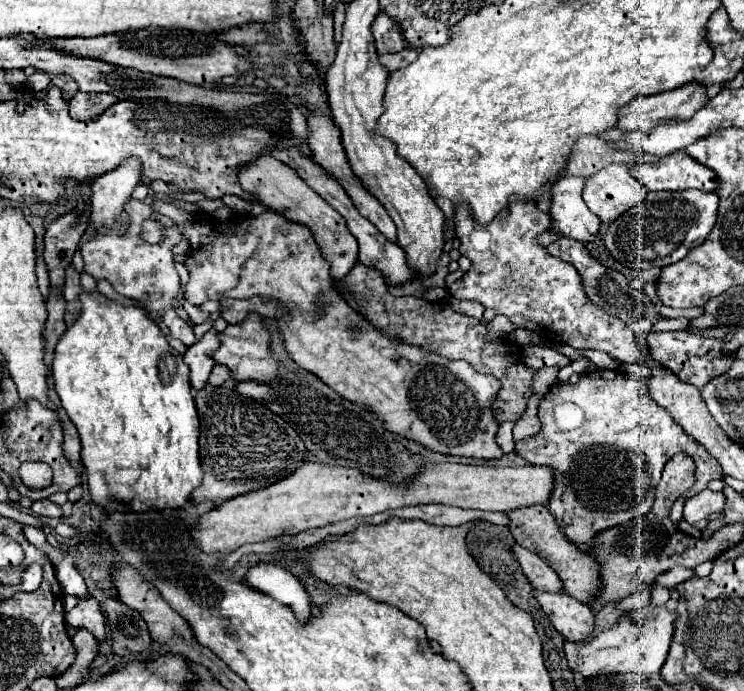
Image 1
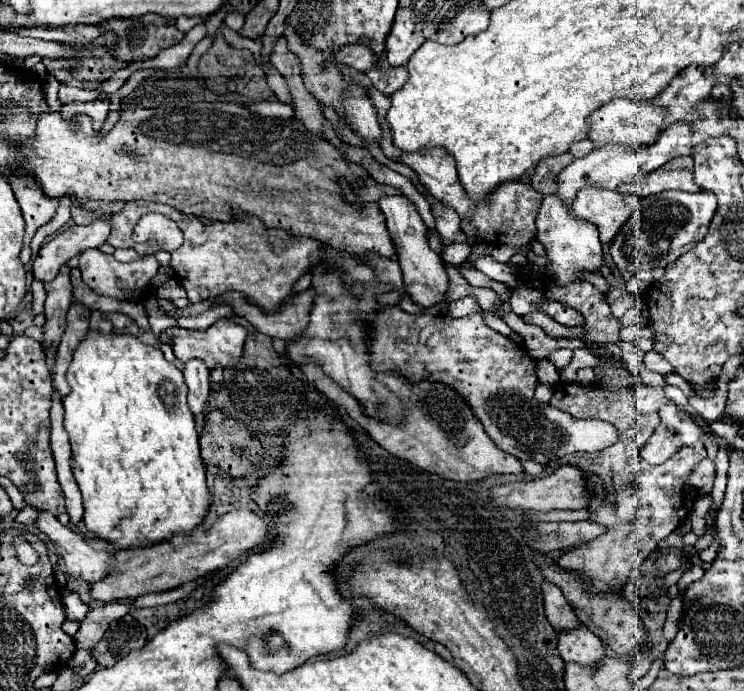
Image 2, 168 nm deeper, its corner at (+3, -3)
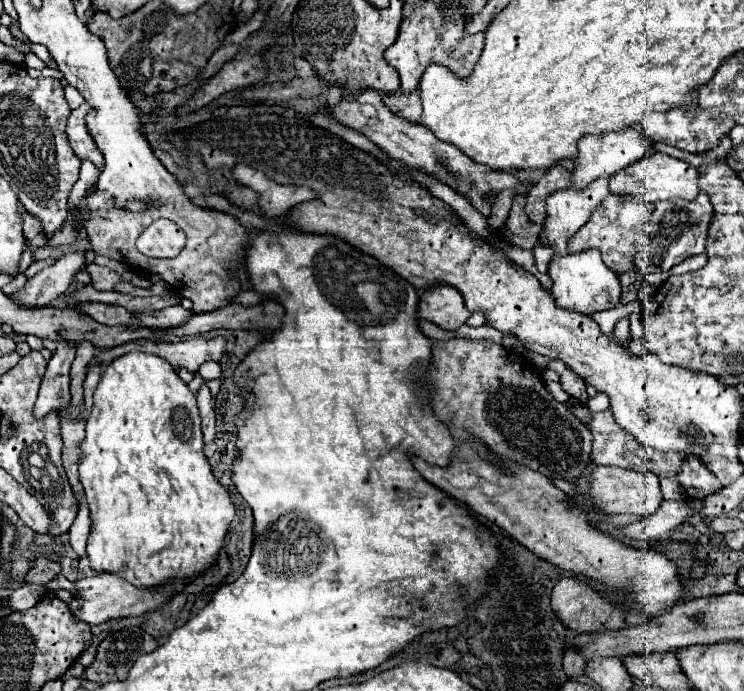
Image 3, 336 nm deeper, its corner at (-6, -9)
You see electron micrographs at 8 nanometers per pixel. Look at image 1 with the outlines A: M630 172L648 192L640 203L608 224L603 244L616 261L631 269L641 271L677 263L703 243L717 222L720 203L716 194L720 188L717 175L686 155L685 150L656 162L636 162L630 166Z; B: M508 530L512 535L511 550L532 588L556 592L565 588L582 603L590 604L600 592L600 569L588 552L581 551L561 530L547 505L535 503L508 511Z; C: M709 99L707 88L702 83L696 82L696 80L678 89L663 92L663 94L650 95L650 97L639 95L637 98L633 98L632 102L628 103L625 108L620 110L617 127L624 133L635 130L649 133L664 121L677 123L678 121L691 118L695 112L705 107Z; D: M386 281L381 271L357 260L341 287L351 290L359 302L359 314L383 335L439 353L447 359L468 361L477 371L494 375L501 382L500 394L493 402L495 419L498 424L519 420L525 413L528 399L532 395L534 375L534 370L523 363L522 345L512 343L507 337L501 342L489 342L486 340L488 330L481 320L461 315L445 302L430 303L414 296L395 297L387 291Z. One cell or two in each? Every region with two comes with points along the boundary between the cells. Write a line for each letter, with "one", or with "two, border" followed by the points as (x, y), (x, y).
A: two, border (648, 192), (686, 188), (697, 188), (715, 192)
B: two, border (513, 541), (537, 554), (554, 571), (564, 587)
C: one
D: one

